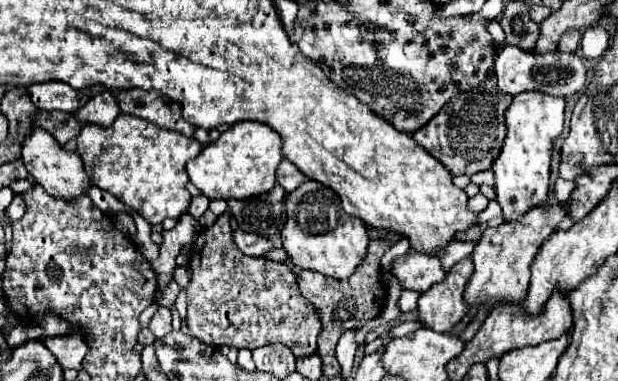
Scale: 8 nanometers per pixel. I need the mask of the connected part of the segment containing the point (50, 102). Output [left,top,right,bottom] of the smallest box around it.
[27,83,91,111]

